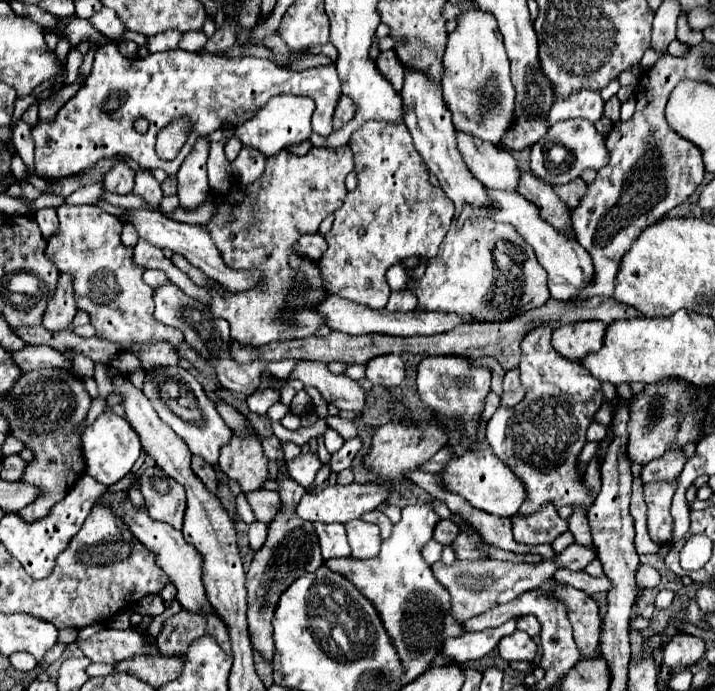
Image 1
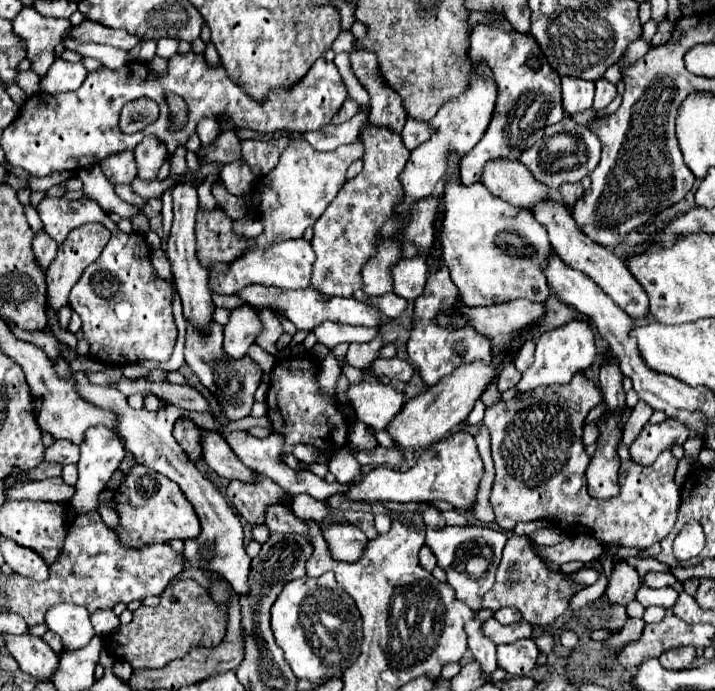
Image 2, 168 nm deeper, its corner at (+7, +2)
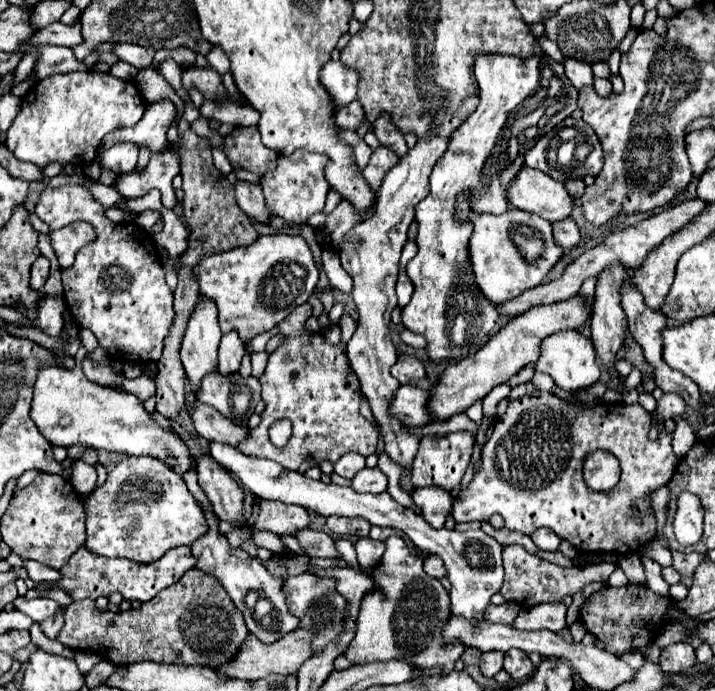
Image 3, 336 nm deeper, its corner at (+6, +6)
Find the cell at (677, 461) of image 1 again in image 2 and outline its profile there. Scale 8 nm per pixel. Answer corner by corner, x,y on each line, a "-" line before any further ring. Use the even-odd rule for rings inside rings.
666,418
658,424
644,424
640,434
630,446
630,456
642,466
648,466
656,460
656,456
664,450
670,450
672,444
684,444
690,430
676,418

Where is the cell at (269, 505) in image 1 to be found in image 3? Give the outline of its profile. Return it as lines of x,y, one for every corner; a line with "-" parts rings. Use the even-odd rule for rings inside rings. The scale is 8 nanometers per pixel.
305,528
301,532
297,532
297,542
301,544
301,548
311,556
323,556
323,558
339,558
339,552
335,550
335,544
333,544
333,538
325,532
319,532
319,530
311,530
311,528

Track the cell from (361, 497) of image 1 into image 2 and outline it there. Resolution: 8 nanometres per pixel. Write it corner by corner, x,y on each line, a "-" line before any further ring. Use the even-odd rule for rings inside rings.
458,432
450,438
442,438
430,448
422,450
416,464
406,472
394,472
392,468
374,468
364,482
352,484
346,494
350,500
392,500
392,502
438,502
446,500
454,508
470,508
478,494
478,482
484,474
484,464
478,454
474,436

